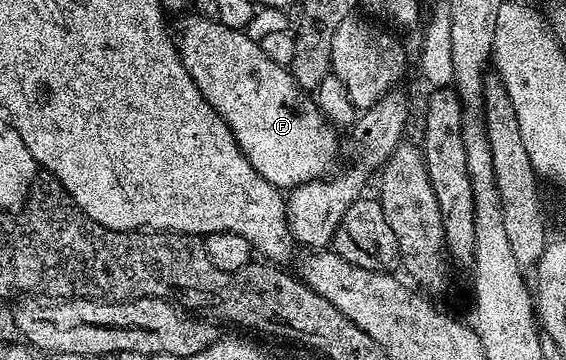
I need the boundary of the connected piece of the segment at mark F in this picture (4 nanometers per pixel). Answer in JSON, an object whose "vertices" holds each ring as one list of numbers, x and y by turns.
{"vertices":[[211,16,187,17,180,25,180,37,178,33,175,38,182,63,186,71,190,71,206,103,210,103,210,107,214,107,214,111,218,111,227,122,250,167,254,167,264,181,269,181,281,191,291,191,308,181,321,180,331,170,328,168,336,157,337,130,326,123,315,100,301,89,285,66,274,63,274,59,262,51,255,36,247,37,249,34,245,30,232,30]]}

